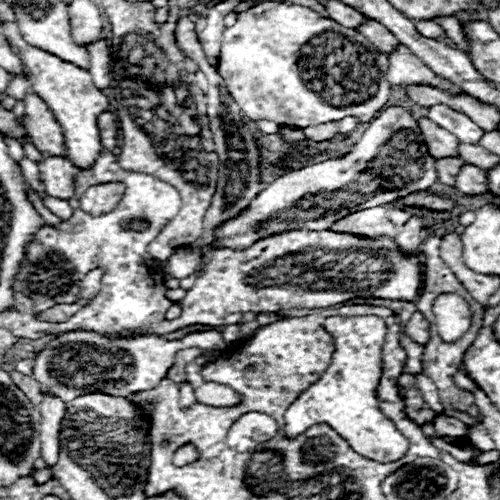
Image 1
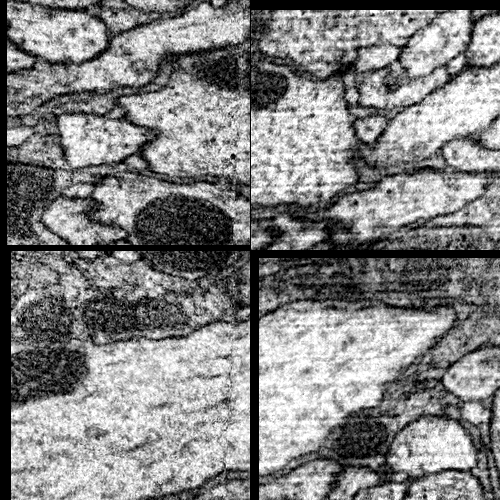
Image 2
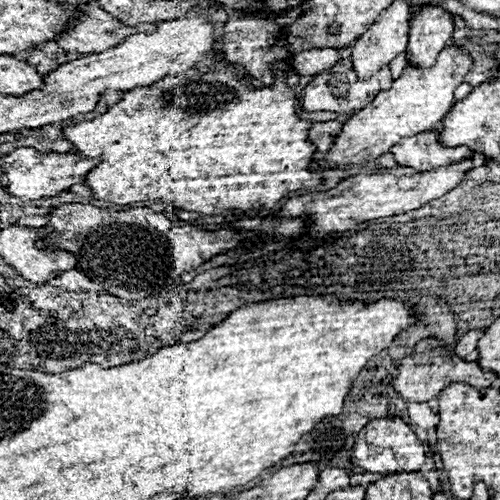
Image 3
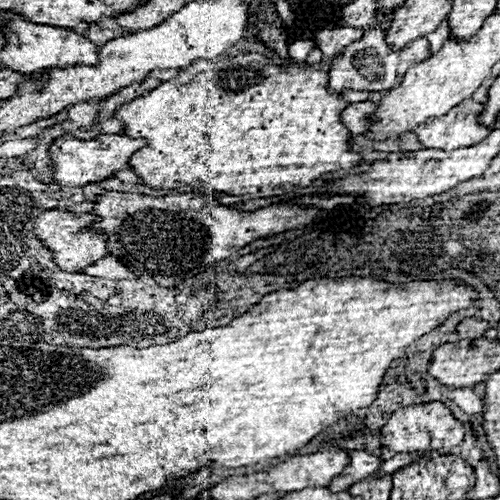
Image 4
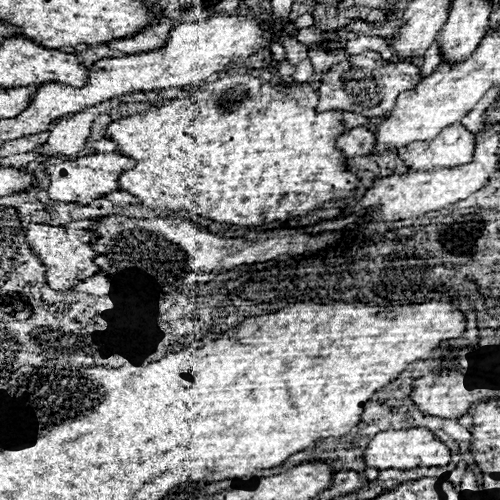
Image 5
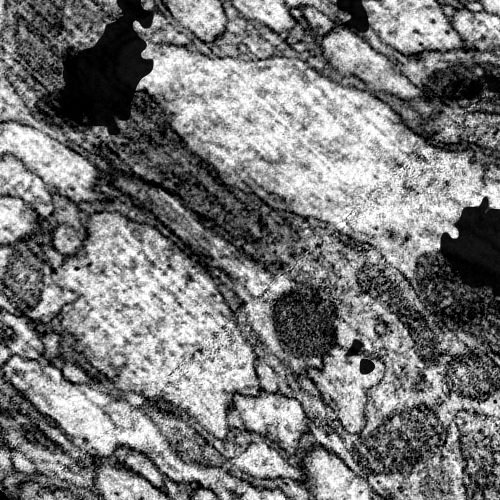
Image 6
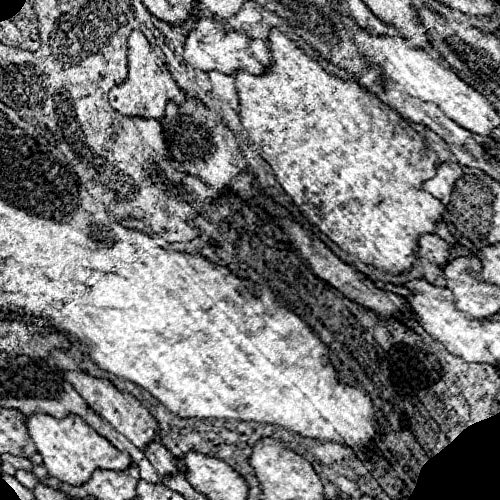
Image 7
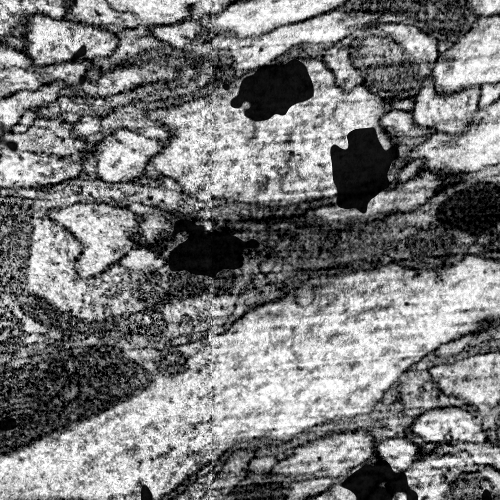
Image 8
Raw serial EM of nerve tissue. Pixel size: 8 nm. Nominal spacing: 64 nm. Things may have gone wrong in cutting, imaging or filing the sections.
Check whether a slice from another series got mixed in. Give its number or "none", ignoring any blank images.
1

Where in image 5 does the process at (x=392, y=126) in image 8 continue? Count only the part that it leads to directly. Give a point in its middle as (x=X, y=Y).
(x=359, y=141)

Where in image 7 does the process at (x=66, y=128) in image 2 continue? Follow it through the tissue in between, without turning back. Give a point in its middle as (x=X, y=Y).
(x=209, y=46)

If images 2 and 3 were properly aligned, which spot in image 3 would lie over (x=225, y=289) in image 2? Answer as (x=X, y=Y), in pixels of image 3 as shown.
(x=171, y=308)

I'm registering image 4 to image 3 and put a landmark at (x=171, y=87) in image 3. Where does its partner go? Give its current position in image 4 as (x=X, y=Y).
(x=205, y=68)

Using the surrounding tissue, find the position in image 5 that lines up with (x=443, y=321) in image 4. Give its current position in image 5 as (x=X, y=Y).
(x=423, y=350)

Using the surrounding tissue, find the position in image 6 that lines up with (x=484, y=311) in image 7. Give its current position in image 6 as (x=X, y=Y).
(x=8, y=170)

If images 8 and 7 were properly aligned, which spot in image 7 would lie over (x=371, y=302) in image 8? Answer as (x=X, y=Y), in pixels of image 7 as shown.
(x=282, y=350)

